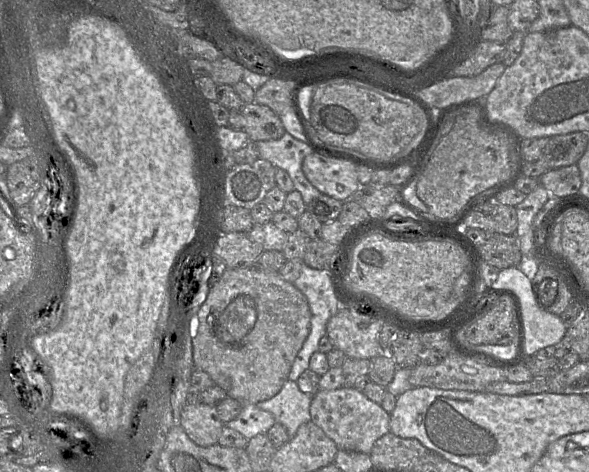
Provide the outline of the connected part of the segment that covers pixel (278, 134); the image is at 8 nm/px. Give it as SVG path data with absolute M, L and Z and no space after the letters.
M256 102L247 103L240 110L243 116L243 129L249 141L268 141L280 139L285 134L280 116L268 106Z

